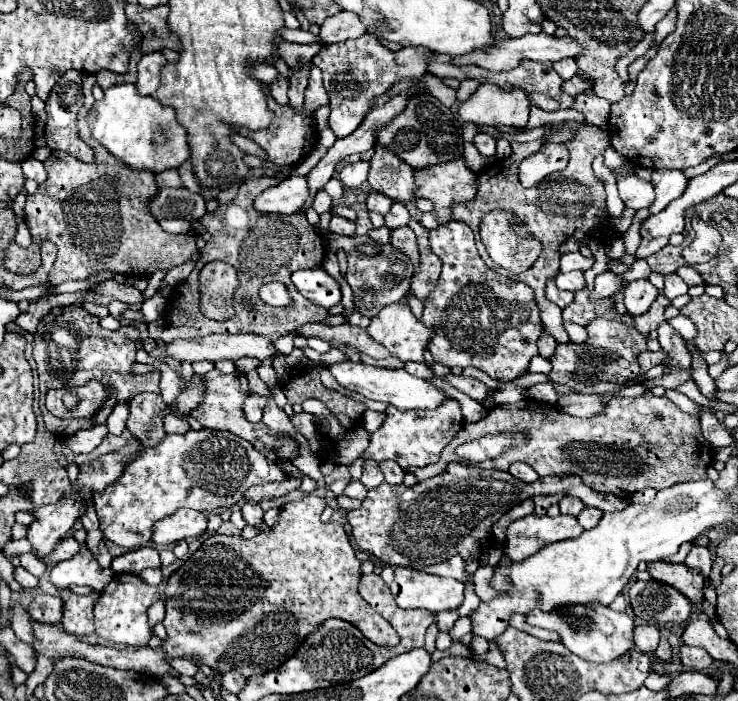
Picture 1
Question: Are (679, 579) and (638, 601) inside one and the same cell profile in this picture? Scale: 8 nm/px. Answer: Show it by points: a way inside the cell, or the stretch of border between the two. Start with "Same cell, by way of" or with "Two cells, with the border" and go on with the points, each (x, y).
Two cells, with the border (652, 579), (677, 589), (677, 592), (680, 592), (681, 596), (686, 597), (694, 609)

